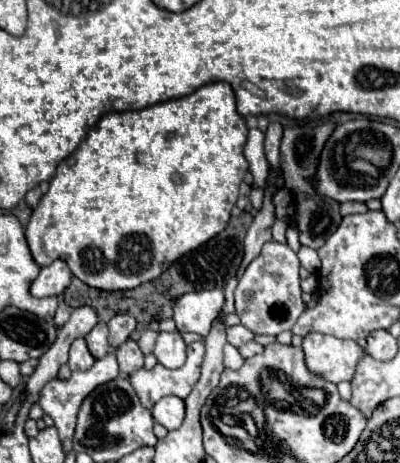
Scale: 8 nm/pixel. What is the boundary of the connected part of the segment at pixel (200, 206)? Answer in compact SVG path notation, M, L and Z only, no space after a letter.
M209 83L197 89L195 93L171 101L163 101L139 111L123 111L123 113L105 113L97 125L91 127L87 139L57 165L57 175L51 179L49 191L41 197L39 205L33 209L33 215L25 227L27 245L31 249L31 255L39 267L49 265L55 259L61 259L69 265L71 273L81 279L85 285L101 289L101 291L123 291L123 289L135 289L141 283L147 283L155 277L159 277L173 261L183 257L185 253L197 249L199 245L207 243L211 237L215 237L219 231L225 229L231 217L231 209L235 207L237 195L239 195L239 183L243 181L243 175L249 167L243 147L247 141L247 125L245 119L235 109L235 93L231 85L227 83Z

